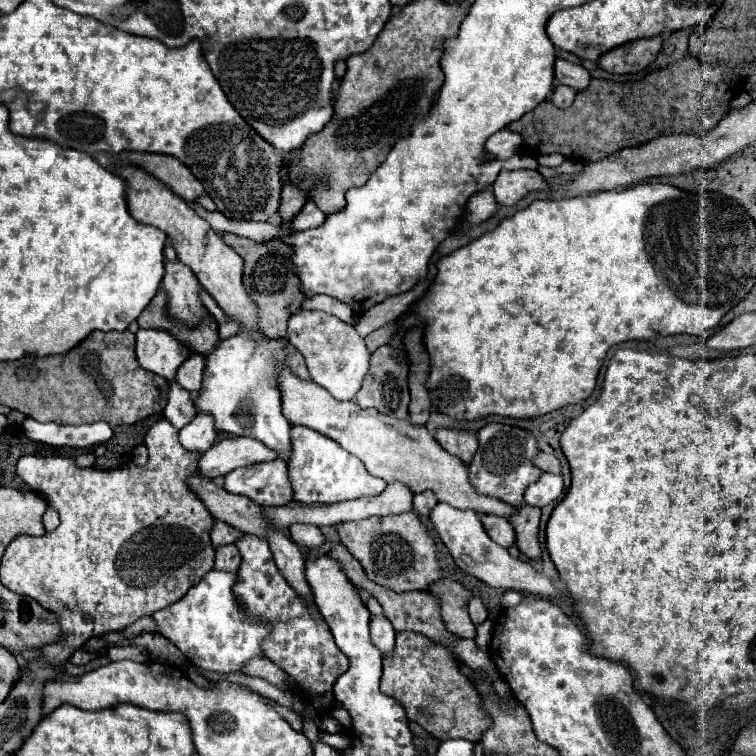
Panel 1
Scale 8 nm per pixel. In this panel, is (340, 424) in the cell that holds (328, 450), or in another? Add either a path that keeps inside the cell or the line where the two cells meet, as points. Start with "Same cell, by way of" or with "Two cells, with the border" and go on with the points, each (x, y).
Two cells, with the border (297, 425), (309, 427), (318, 433), (326, 435), (326, 437), (330, 437), (330, 439), (339, 443), (346, 451), (358, 457), (365, 466)

